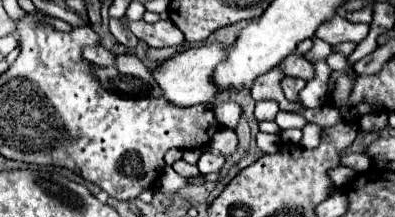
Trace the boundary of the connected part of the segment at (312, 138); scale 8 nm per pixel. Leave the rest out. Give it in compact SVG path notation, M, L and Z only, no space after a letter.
M305 124L303 126L303 138L299 142L299 146L305 146L305 148L315 148L321 140L321 128L317 124Z

